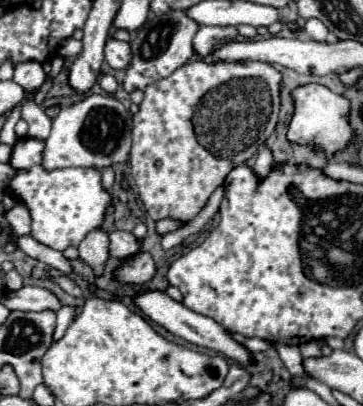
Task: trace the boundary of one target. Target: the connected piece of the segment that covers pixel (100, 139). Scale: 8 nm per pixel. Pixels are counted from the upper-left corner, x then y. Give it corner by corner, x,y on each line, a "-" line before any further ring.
87,95
83,101
63,107
53,119
51,135
43,151
43,169
65,167
111,167
113,163
125,163
131,151
131,113
121,101
111,95

